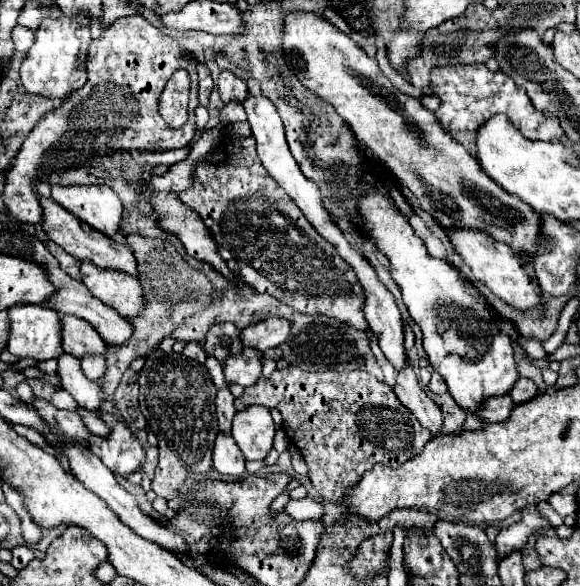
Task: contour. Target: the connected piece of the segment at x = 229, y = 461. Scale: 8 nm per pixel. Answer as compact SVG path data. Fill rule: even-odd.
M218 433L212 459L214 459L214 469L222 475L230 475L230 477L246 475L246 459L242 457L242 451L238 449L238 445L234 445L232 437Z

